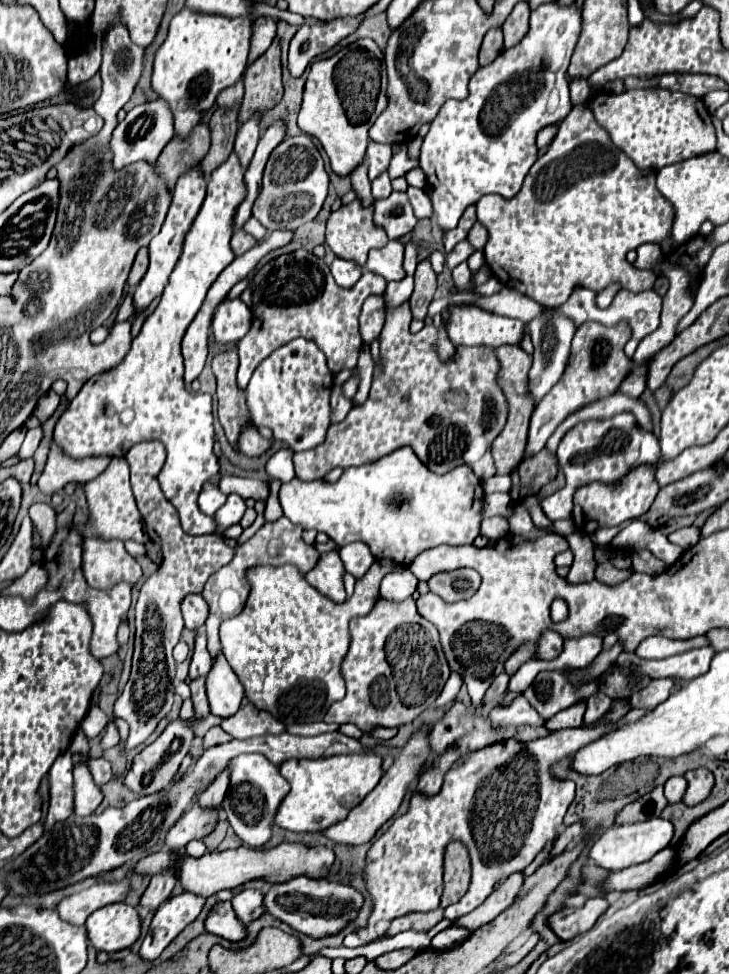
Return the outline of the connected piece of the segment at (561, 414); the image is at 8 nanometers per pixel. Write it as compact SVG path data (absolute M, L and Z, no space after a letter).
M588 321L576 329L576 335L572 339L570 361L568 361L568 367L566 367L562 379L536 405L536 409L532 413L524 459L528 459L528 455L536 455L538 451L544 449L546 439L556 431L556 427L562 423L562 419L566 419L566 415L572 415L574 411L618 391L626 373L630 375L630 369L634 369L634 361L624 355L624 345L628 339L630 339L630 331L626 325L604 327L600 323Z

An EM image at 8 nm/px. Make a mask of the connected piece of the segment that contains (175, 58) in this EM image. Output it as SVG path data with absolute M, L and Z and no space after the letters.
M182 9L170 21L168 35L154 57L152 89L170 105L176 137L186 137L200 121L202 113L214 107L216 95L232 87L244 75L252 35L252 17L220 17Z

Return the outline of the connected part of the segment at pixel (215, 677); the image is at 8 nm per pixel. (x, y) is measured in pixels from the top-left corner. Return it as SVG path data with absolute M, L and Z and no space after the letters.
M218 653L214 659L214 665L206 677L206 691L208 691L208 701L210 701L210 711L212 715L220 717L230 717L238 711L244 689L234 675L234 671L228 667L226 657Z

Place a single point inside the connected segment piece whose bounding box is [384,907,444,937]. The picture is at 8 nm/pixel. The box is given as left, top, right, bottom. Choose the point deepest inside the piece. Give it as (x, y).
(416, 921)

